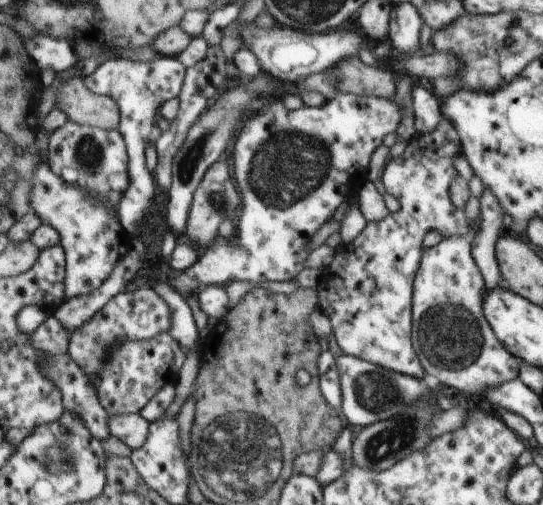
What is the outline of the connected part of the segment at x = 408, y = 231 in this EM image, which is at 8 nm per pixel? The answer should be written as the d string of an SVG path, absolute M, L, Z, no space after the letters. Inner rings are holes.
M445 117L441 119L441 122L437 125L437 128L433 132L420 135L419 138L413 138L410 140L403 154L397 158L390 157L388 162L384 166L383 175L381 176L386 192L392 194L399 200L400 208L397 212L389 213L383 220L379 222L368 221L365 228L356 236L349 244L343 243L334 252L333 260L331 264L328 264L327 270L327 294L330 297L330 304L327 308L323 309L323 312L329 317L332 324L332 332L335 334L335 340L339 348L348 355L356 356L357 358L366 360L367 362L376 364L377 366L400 372L404 375L414 376L423 379L424 368L422 367L421 361L413 348L412 335L412 290L415 280L416 272L418 271L422 252L424 251L423 246L423 236L431 230L438 230L442 234L443 238L450 236L457 236L467 234L469 231L474 231L475 226L467 221L464 214L464 209L458 209L451 200L450 197L450 186L452 180L458 176L457 169L455 168L455 159L462 154L462 142L460 141L460 136L458 135L457 129L453 123L450 123Z

